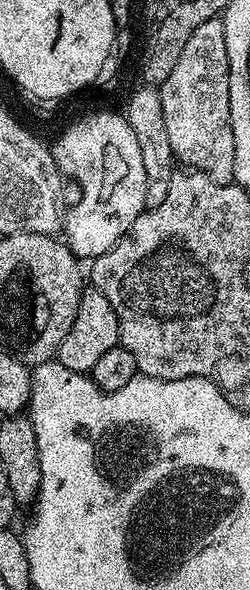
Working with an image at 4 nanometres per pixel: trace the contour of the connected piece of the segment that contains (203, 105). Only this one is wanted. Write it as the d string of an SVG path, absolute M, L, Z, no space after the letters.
M220 16L210 18L190 34L190 42L182 49L170 78L159 85L162 98L162 115L166 118L166 135L170 138L170 150L181 165L191 166L205 174L234 170L234 130L230 122L230 66L226 54L224 22Z

